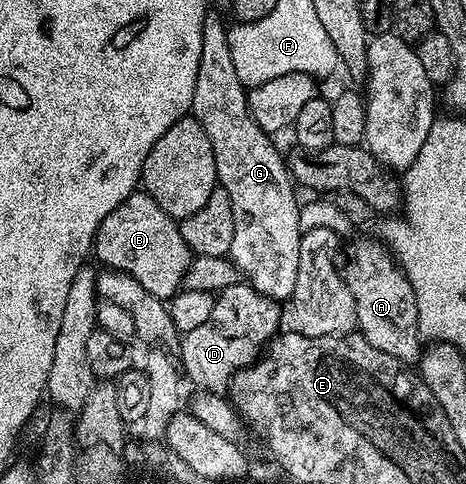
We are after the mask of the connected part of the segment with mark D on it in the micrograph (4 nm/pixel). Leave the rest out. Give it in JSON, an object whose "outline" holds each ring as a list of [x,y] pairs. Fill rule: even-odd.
{"outline":[[[247,282],[232,284],[223,289],[216,296],[214,310],[210,310],[210,318],[206,318],[206,322],[198,326],[198,330],[183,333],[179,341],[178,359],[183,375],[187,379],[189,376],[200,390],[227,389],[232,377],[241,368],[256,363],[262,346],[267,345],[270,338],[281,331],[280,308],[281,305],[277,301],[256,292]]]}

